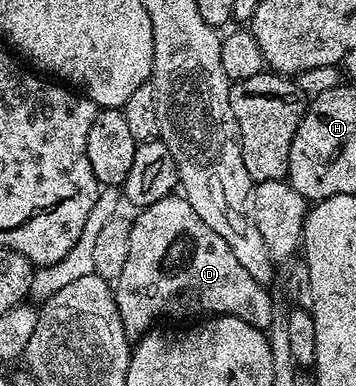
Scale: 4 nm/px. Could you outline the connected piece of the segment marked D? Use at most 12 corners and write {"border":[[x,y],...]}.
{"border":[[183,195],[135,213],[114,295],[163,316],[257,326],[273,294]]}

